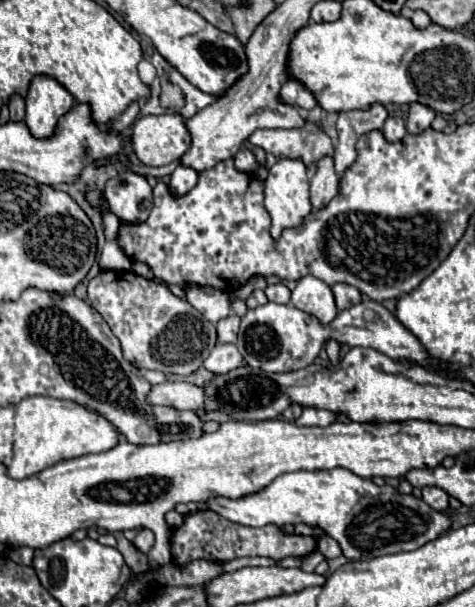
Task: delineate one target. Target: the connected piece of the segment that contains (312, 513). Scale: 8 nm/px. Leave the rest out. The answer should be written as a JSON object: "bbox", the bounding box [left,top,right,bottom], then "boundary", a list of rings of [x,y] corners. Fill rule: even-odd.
{"bbox":[208,469,452,559],"boundary":[[[348,469],[332,471],[294,471],[276,477],[266,489],[242,499],[214,497],[208,501],[210,511],[248,527],[272,525],[310,525],[322,529],[336,539],[346,559],[370,559],[390,553],[414,551],[442,533],[450,531],[452,521],[446,513],[430,509],[422,499],[414,495],[402,495],[398,489],[384,485],[378,487],[370,479],[360,479]]]}

